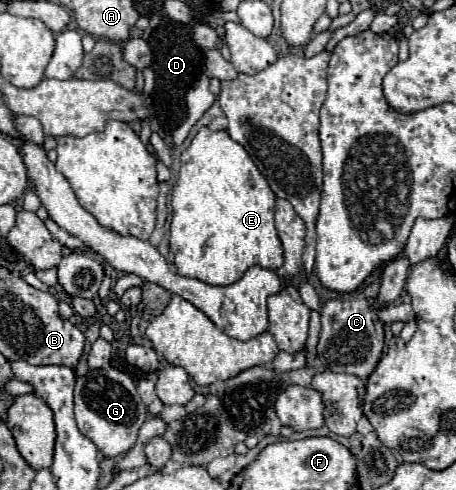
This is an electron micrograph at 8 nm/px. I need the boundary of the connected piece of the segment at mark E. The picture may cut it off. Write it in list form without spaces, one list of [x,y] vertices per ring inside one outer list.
[[[207,127],[199,129],[199,133],[195,135],[195,139],[191,141],[191,145],[181,153],[181,169],[179,169],[179,177],[177,177],[177,183],[173,187],[173,197],[171,197],[171,209],[173,209],[173,221],[171,221],[171,239],[169,239],[169,245],[171,245],[171,251],[175,253],[175,267],[177,267],[177,273],[179,275],[185,275],[185,277],[193,277],[193,279],[199,279],[203,283],[209,283],[209,285],[231,285],[235,281],[239,281],[243,277],[243,273],[253,267],[253,265],[261,265],[265,269],[271,269],[275,271],[277,267],[283,265],[283,247],[281,247],[281,241],[279,241],[279,235],[277,235],[277,229],[273,225],[273,213],[275,213],[275,193],[271,191],[271,187],[267,185],[265,177],[259,173],[259,169],[255,167],[255,163],[251,161],[251,157],[247,155],[247,151],[229,137],[227,131],[211,131]]]

